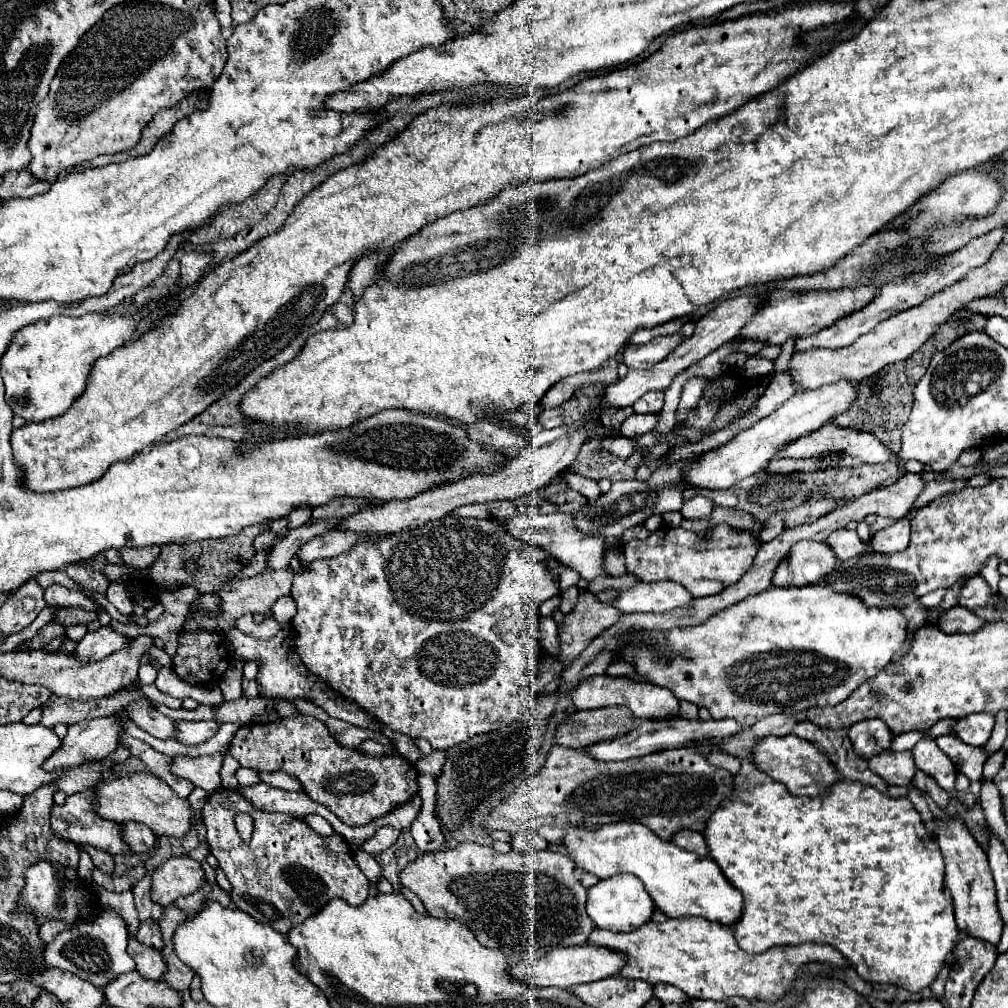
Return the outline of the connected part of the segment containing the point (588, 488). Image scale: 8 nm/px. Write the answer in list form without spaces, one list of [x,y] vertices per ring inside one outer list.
[[[564,470],[564,472],[560,474],[560,480],[562,480],[564,484],[568,484],[568,488],[572,488],[572,490],[580,492],[582,496],[586,496],[590,502],[596,500],[596,498],[600,496],[600,488],[598,488],[598,484],[596,484],[594,480],[590,480],[590,478],[584,478],[584,476],[576,474],[576,472]]]

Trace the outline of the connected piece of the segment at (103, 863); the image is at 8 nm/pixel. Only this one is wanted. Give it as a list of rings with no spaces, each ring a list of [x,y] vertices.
[[[84,846],[84,850],[92,856],[92,862],[96,868],[100,868],[102,872],[112,872],[114,870],[114,862],[112,862],[112,856],[108,852],[102,852],[98,848],[92,848],[92,846]]]

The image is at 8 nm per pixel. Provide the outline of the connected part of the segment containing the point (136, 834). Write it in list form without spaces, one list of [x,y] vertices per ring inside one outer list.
[[[122,822],[120,826],[122,826],[122,838],[128,844],[128,848],[132,850],[132,854],[150,852],[154,848],[156,836],[144,824],[138,824],[138,822]]]

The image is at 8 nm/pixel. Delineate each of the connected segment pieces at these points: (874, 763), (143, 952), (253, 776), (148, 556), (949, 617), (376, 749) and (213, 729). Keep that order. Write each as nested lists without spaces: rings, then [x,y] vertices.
[[[886,750],[884,754],[876,754],[876,758],[870,758],[868,760],[868,768],[874,770],[874,774],[882,776],[890,786],[910,786],[910,780],[914,778],[916,774],[916,764],[914,764],[914,758],[912,758],[912,752],[892,752],[892,750]]]
[[[132,934],[128,936],[128,954],[132,954],[132,958],[136,962],[136,972],[142,978],[158,980],[164,974],[164,970],[166,970],[160,952],[152,950],[152,948],[148,948],[144,944],[140,944]]]
[[[240,768],[240,770],[236,772],[236,778],[238,778],[238,782],[240,782],[242,788],[248,788],[248,786],[258,784],[258,774],[256,774],[256,770],[252,770],[252,768]]]
[[[144,546],[144,548],[128,548],[128,550],[120,550],[120,558],[124,564],[132,566],[132,568],[146,568],[150,566],[160,554],[160,546]]]
[[[952,606],[950,610],[942,612],[934,626],[938,626],[942,632],[956,634],[956,632],[974,632],[984,624],[984,620],[976,618],[968,608]]]
[[[364,740],[364,742],[360,744],[360,750],[366,752],[366,754],[370,754],[370,756],[382,756],[382,754],[392,754],[392,752],[394,752],[394,748],[382,746],[382,744],[376,742],[376,740]]]
[[[176,720],[176,742],[182,742],[186,746],[198,746],[212,738],[218,732],[216,720],[204,720],[204,722],[188,722],[188,720]]]

